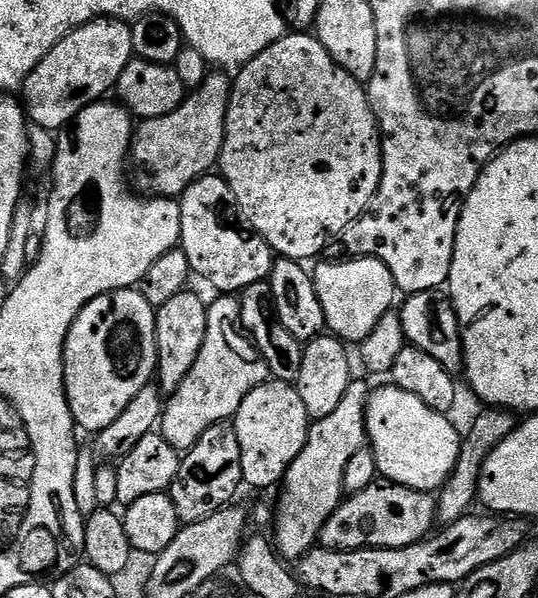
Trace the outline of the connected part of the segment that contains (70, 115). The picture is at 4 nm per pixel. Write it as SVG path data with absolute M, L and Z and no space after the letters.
M97 18L94 22L83 24L77 30L71 30L43 60L27 76L23 87L23 105L28 121L35 125L41 125L44 129L54 132L60 131L69 125L73 119L83 112L92 102L102 101L105 94L116 87L119 76L123 76L123 68L127 68L129 62L134 61L135 53L132 46L132 29L128 21L119 18Z

